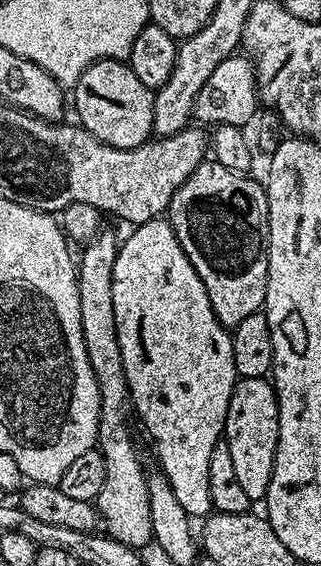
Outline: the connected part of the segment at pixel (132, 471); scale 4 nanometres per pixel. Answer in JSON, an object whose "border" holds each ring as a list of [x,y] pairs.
{"border":[[[108,232],[95,236],[95,240],[84,243],[77,262],[79,284],[79,316],[83,328],[83,340],[87,348],[87,360],[101,397],[101,419],[97,425],[97,446],[106,462],[106,480],[102,491],[95,499],[104,533],[122,542],[124,546],[142,548],[153,542],[151,528],[151,500],[147,492],[147,470],[141,467],[141,454],[133,443],[129,431],[131,399],[129,385],[125,379],[123,356],[119,352],[119,336],[115,324],[115,304],[111,301],[111,284],[115,272],[115,256],[119,238]]]}

